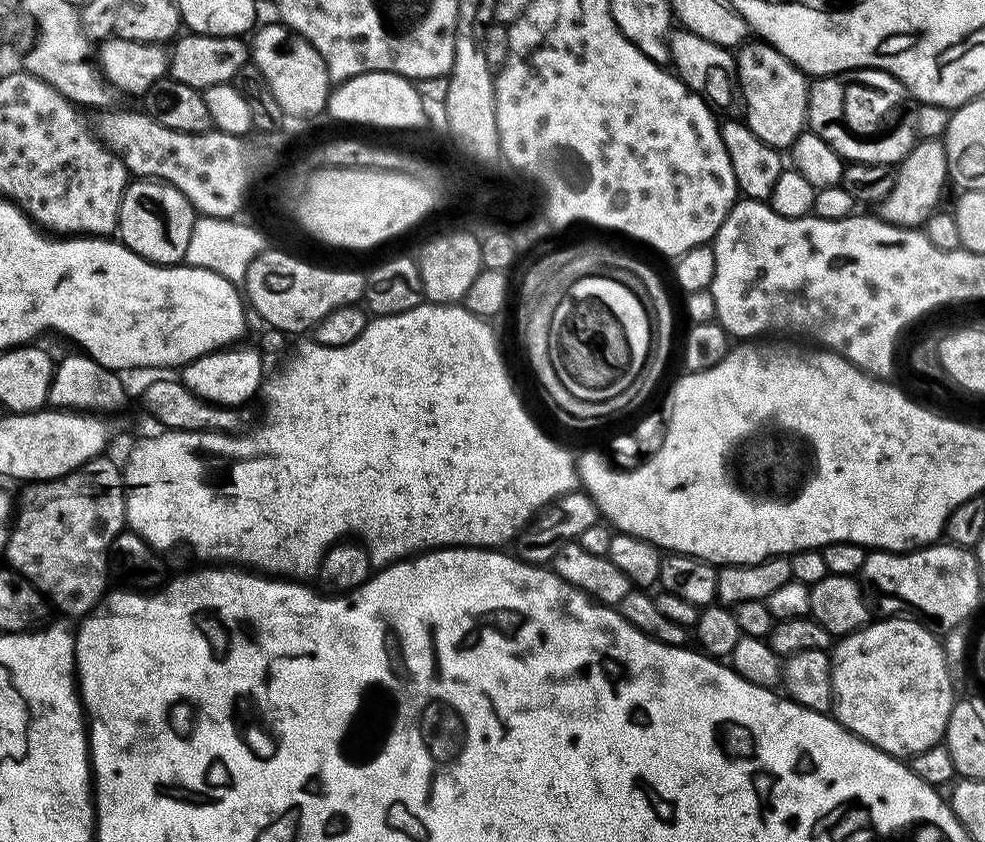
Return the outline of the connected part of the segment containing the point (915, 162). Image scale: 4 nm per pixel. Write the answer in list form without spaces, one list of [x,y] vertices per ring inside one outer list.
[[[921,139],[912,152],[900,161],[896,171],[896,180],[887,197],[878,204],[878,215],[881,220],[895,224],[898,228],[919,229],[924,221],[937,211],[944,184],[949,183],[948,163],[944,145],[940,140]]]

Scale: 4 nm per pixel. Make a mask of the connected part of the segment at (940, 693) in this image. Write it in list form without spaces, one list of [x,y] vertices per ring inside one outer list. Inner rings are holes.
[[[911,618],[880,619],[884,620],[877,624],[865,624],[835,645],[831,653],[831,711],[846,731],[853,732],[859,740],[873,744],[879,752],[897,758],[911,758],[943,741],[946,722],[954,703],[952,679],[946,666],[944,645],[933,629]]]

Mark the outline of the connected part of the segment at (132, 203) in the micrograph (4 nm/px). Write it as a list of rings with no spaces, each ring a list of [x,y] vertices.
[[[136,178],[122,194],[116,232],[120,243],[144,260],[176,266],[184,260],[197,219],[198,213],[192,203],[175,186],[155,178]]]

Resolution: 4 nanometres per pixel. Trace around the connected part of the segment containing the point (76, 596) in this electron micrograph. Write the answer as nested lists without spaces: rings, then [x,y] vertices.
[[[101,454],[95,460],[86,462],[81,468],[75,468],[70,474],[59,476],[53,480],[37,480],[28,482],[23,485],[24,488],[18,492],[18,503],[14,508],[14,519],[12,522],[12,530],[8,533],[8,545],[3,552],[3,559],[8,559],[7,567],[11,571],[19,572],[21,576],[25,576],[34,587],[41,592],[42,595],[48,597],[53,605],[56,604],[68,616],[87,617],[89,614],[97,611],[98,605],[103,601],[106,595],[106,589],[109,587],[110,581],[110,553],[114,538],[118,538],[120,532],[126,528],[126,489],[124,486],[124,474],[121,465],[116,465],[114,461],[107,460],[107,455]]]

